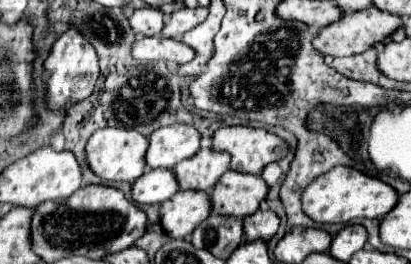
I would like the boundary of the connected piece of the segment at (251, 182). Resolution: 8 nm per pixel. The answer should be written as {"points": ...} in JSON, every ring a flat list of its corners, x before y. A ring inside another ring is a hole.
{"points":[[226,171,210,193,212,213,248,217,268,195,268,185,260,175]]}

